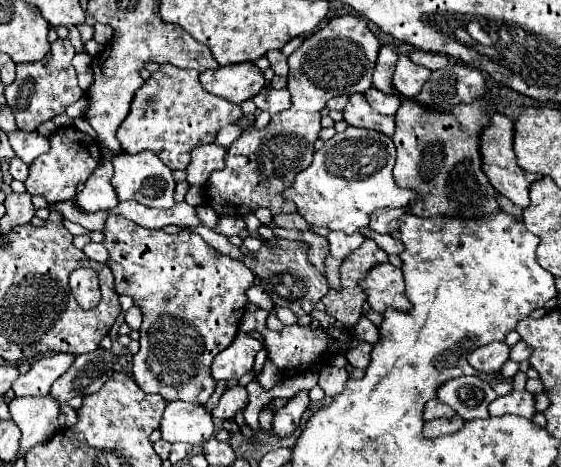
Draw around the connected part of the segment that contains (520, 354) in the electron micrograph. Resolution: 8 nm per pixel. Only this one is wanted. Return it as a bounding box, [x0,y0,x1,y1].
[511,340,531,362]

